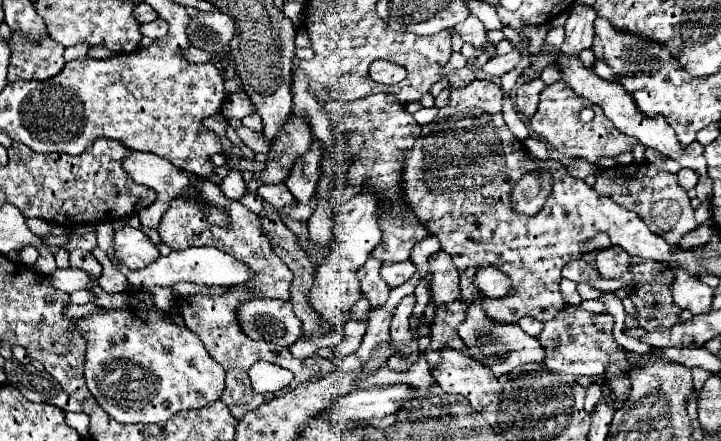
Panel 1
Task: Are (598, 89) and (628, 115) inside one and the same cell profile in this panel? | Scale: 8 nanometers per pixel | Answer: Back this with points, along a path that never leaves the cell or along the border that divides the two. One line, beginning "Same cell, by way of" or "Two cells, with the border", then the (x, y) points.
Same cell, by way of (615, 102)

